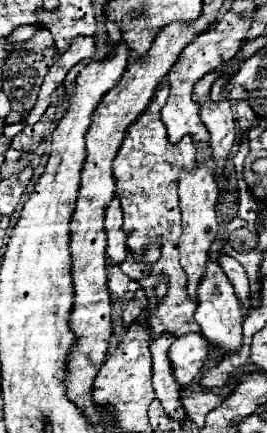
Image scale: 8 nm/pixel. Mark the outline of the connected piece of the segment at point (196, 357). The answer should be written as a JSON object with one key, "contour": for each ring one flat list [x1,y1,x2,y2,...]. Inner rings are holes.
{"contour":[[196,332,184,334,170,346,170,364,174,366,174,376,182,388,196,380,210,356,210,342]]}

